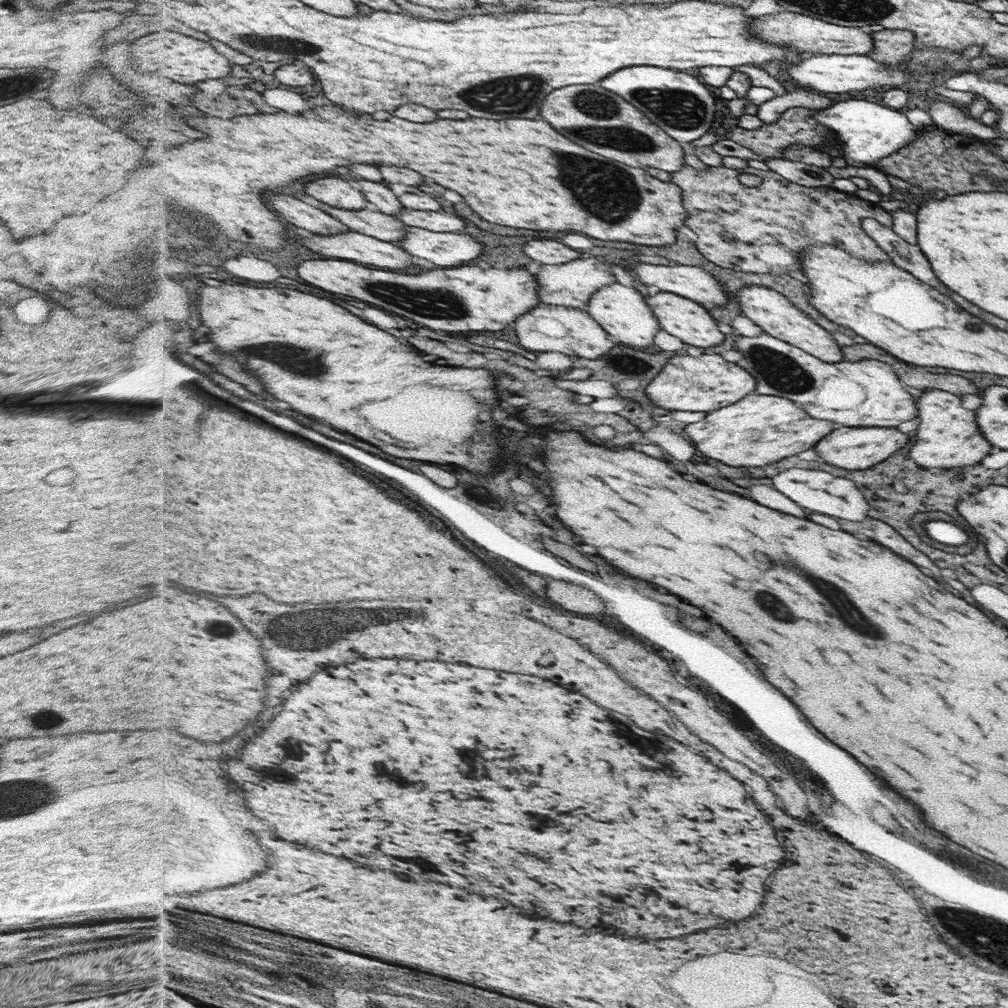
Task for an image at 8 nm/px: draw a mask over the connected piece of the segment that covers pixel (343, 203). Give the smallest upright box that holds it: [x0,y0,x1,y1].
[308,178,370,210]

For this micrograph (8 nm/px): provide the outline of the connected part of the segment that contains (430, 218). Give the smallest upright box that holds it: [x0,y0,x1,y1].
[397,208,464,232]

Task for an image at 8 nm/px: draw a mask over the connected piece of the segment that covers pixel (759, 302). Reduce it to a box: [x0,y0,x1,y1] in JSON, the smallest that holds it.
[736,286,843,362]

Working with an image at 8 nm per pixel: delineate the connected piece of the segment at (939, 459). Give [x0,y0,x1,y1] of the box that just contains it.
[910,390,992,468]

